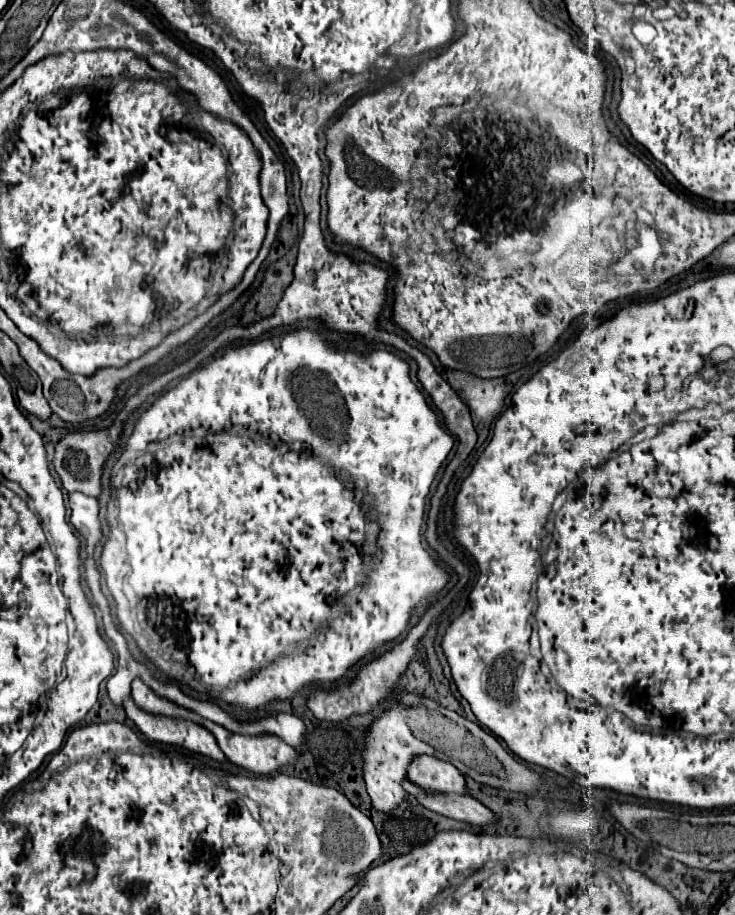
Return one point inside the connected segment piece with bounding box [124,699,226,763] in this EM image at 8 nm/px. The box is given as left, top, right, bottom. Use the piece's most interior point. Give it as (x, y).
(186, 734)

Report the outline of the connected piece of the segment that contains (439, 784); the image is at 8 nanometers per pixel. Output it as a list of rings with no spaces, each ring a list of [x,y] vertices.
[[[422,755],[412,763],[412,767],[408,769],[408,779],[410,783],[418,785],[428,793],[444,793],[444,795],[468,793],[464,775],[456,767],[452,767],[452,763],[428,755]]]

